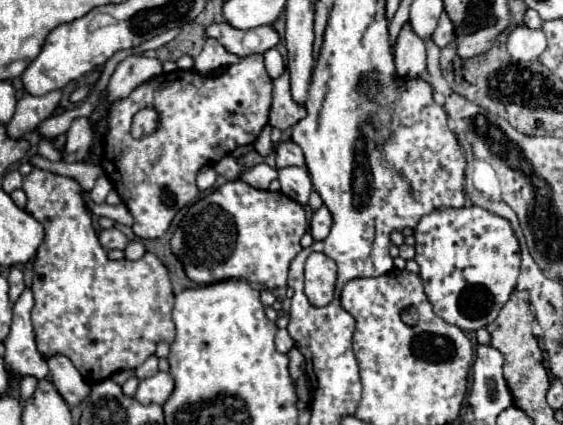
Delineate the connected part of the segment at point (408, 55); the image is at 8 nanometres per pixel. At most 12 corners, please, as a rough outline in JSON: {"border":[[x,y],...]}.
{"border":[[406,23],[394,49],[396,75],[418,79],[426,71],[424,41]]}

